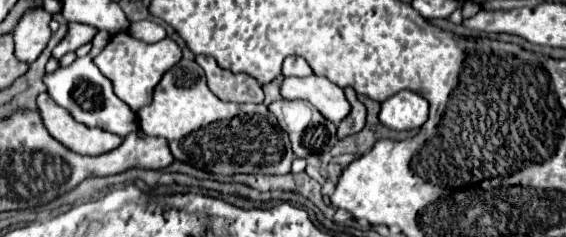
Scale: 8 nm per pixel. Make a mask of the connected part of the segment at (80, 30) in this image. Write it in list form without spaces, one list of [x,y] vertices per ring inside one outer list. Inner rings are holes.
[[[68,23],[68,31],[64,35],[64,39],[56,45],[54,53],[62,53],[66,55],[68,51],[76,51],[80,45],[90,43],[96,35],[96,29],[90,25],[80,25],[80,23]]]

